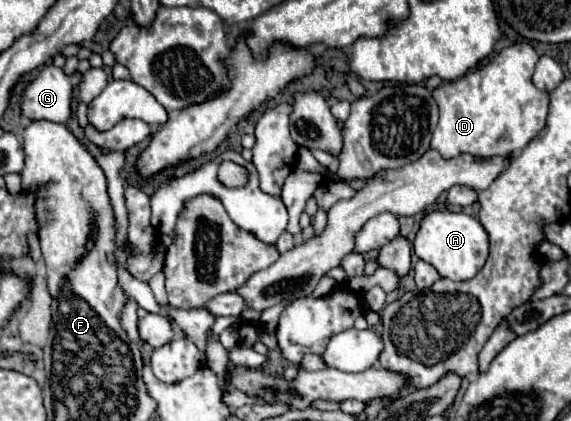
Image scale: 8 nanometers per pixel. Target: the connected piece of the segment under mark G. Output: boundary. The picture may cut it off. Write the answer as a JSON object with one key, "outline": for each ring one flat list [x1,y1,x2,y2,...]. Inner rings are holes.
{"outline":[[45,65,25,89,21,103,23,115,29,119,67,123,71,119,71,99,77,95,79,83,79,73,67,75,61,67]]}

